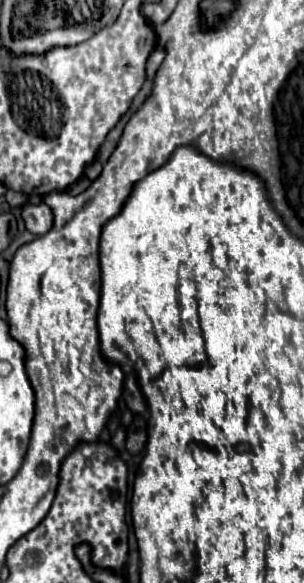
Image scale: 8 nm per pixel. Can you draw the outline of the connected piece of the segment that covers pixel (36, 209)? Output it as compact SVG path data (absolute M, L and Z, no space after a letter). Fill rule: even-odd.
M27 202L23 208L23 220L31 234L43 236L53 228L53 210L47 204L33 206Z

